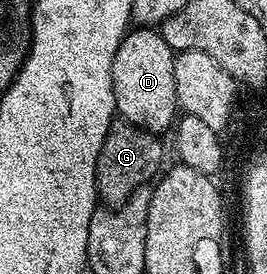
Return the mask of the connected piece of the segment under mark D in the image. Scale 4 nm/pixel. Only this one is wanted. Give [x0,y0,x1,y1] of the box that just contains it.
[112,26,180,134]

